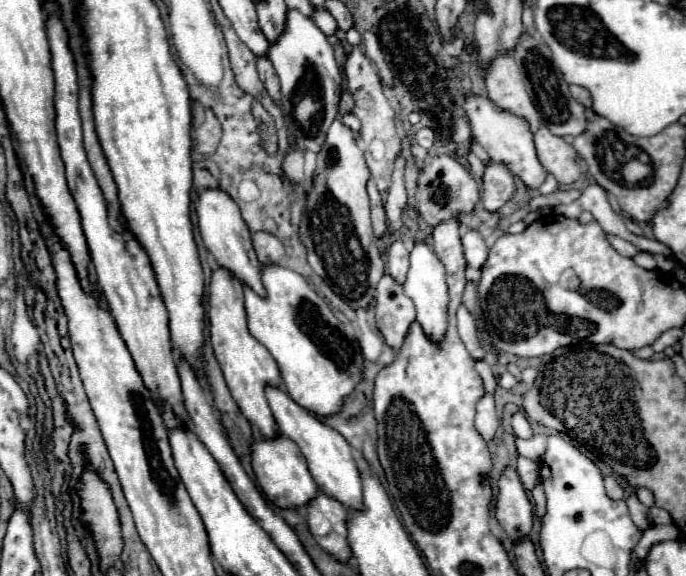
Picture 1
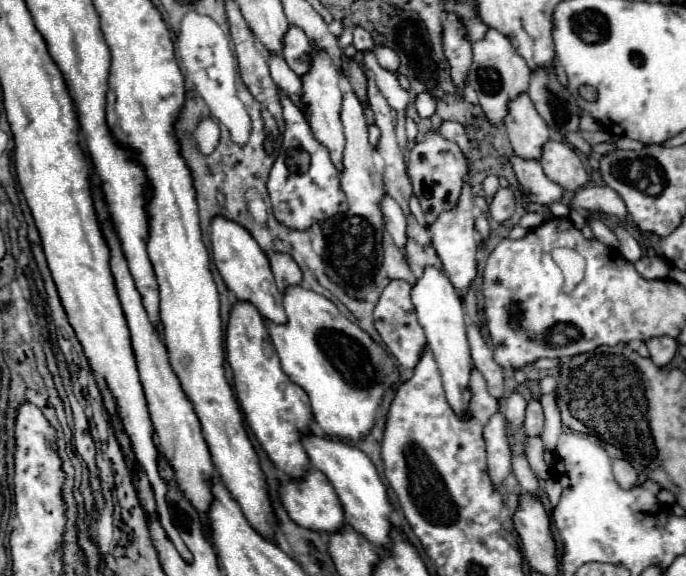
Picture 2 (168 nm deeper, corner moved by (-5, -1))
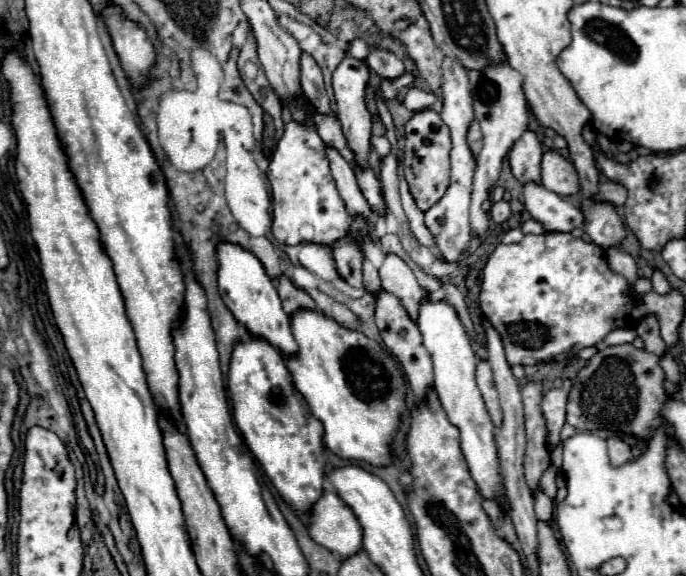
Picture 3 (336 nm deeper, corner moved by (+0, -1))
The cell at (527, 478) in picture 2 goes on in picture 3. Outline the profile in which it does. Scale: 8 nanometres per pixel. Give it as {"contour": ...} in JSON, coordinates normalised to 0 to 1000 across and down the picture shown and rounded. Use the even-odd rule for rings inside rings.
{"contour":[[[786,849],[777,852],[777,866],[780,866],[780,894],[786,905],[800,905],[806,894],[806,870]]]}

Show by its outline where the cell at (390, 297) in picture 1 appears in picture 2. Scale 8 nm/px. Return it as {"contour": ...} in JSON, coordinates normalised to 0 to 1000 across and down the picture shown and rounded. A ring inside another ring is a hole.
{"contour":[[[569,488],[566,498],[557,505],[548,536],[545,536],[545,561],[548,561],[548,575],[554,578],[557,592],[563,595],[563,602],[569,606],[569,613],[577,620],[577,627],[589,637],[589,641],[603,641],[618,613],[621,602],[621,585],[618,575],[609,561],[601,519],[598,519],[598,495],[586,491],[586,488]]]}

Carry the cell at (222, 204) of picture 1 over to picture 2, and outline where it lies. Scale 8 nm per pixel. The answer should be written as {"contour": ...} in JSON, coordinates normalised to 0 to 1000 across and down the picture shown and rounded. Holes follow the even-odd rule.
{"contour":[[[324,377],[312,380],[309,384],[309,439],[312,439],[312,457],[329,498],[344,512],[347,523],[367,526],[385,554],[402,564],[414,564],[420,557],[411,533],[411,509],[402,498],[391,446],[385,443],[385,436],[376,429],[376,422],[367,415],[367,408],[356,394],[347,394],[347,387],[324,380]]]}

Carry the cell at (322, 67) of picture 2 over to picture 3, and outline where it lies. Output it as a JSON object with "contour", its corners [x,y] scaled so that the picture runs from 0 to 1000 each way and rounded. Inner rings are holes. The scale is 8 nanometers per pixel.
{"contour":[[[477,255],[477,276],[483,283],[483,304],[491,318],[491,332],[503,349],[509,373],[529,373],[532,380],[538,380],[541,359],[523,332],[517,297],[509,290],[509,283],[503,283],[503,276],[497,276],[494,262],[485,262],[485,255]]]}

